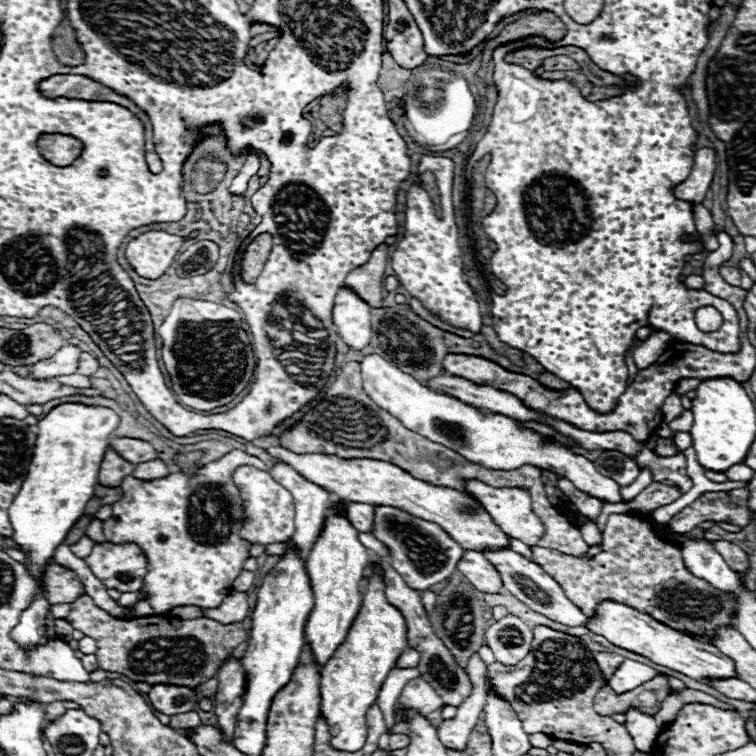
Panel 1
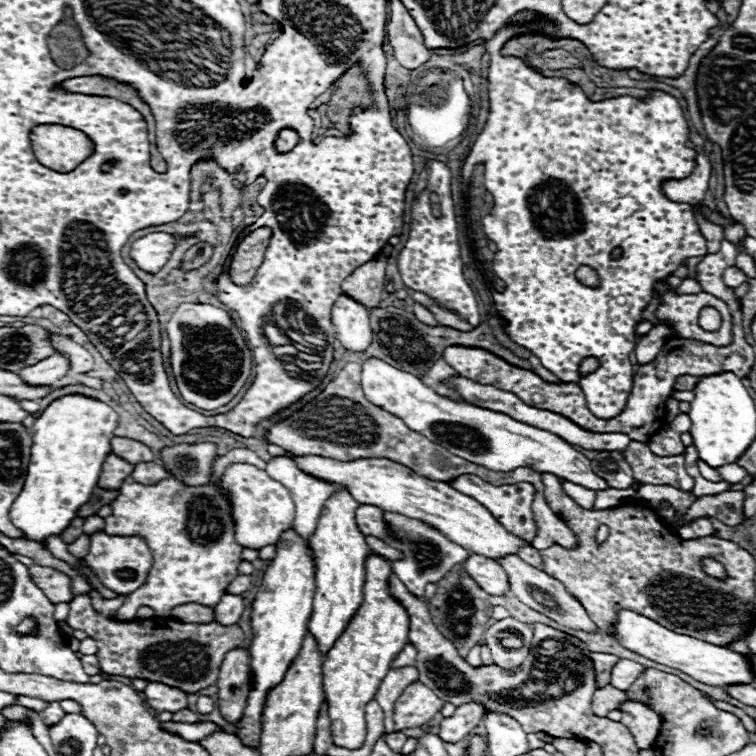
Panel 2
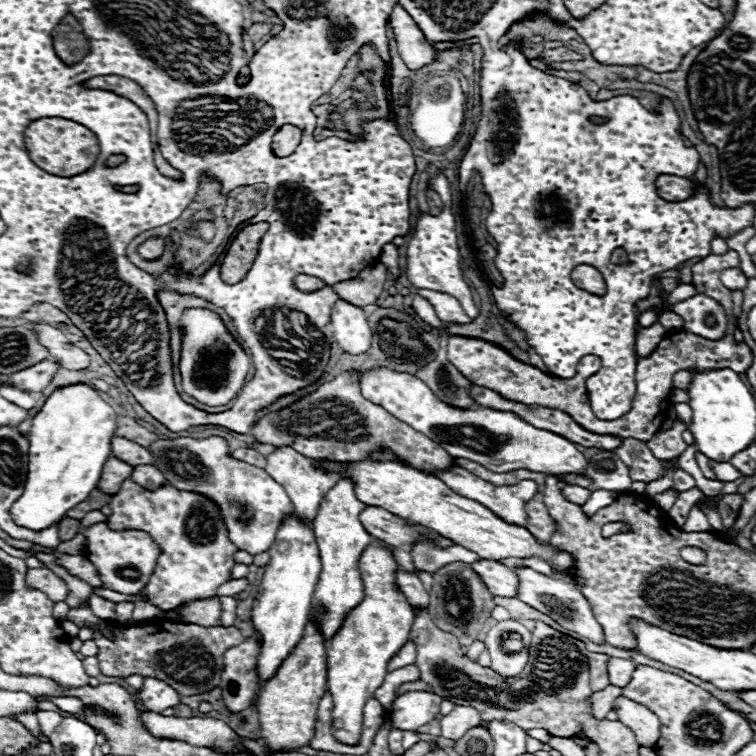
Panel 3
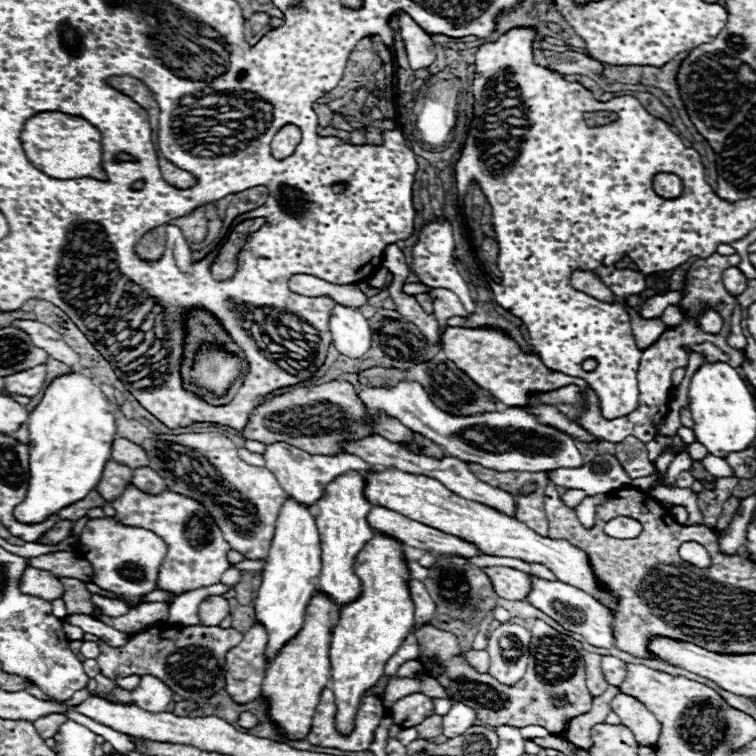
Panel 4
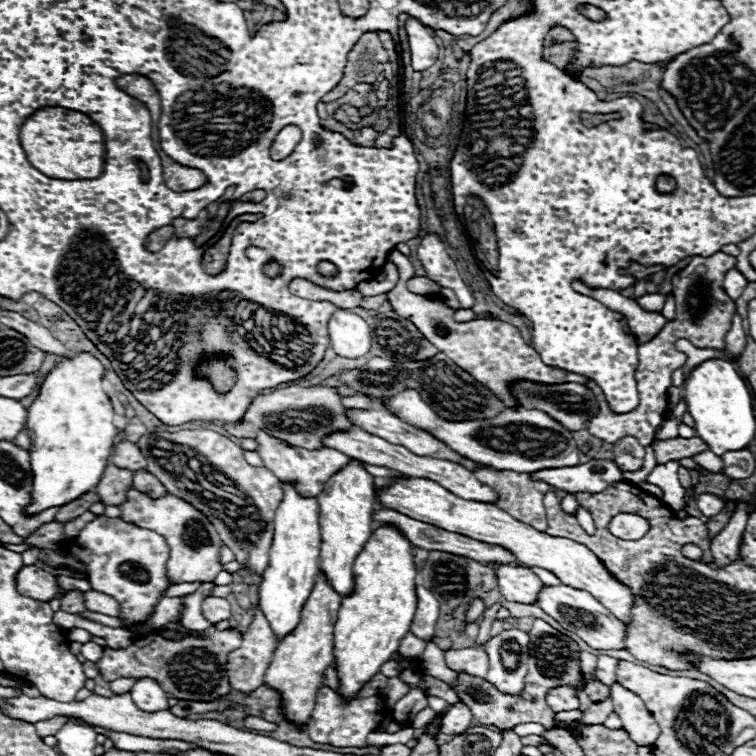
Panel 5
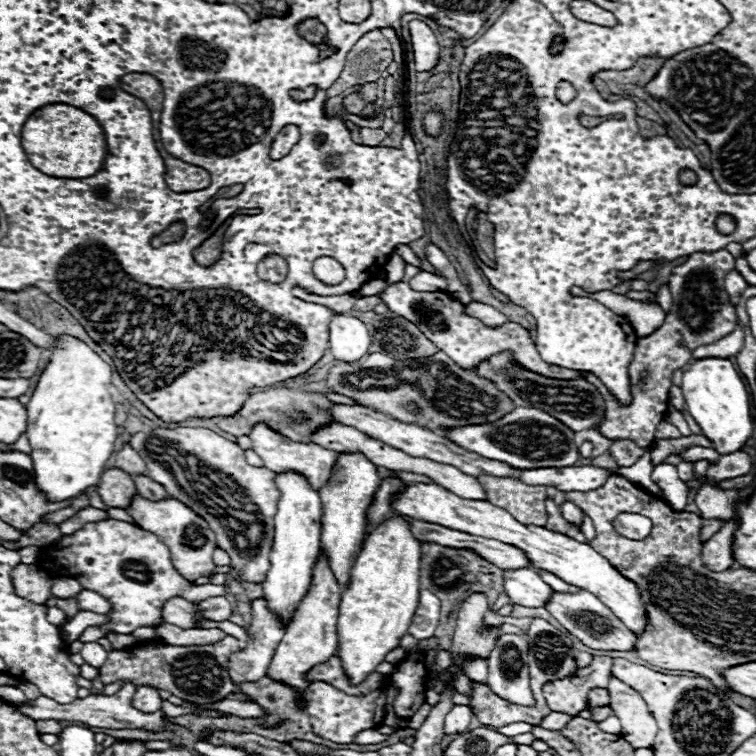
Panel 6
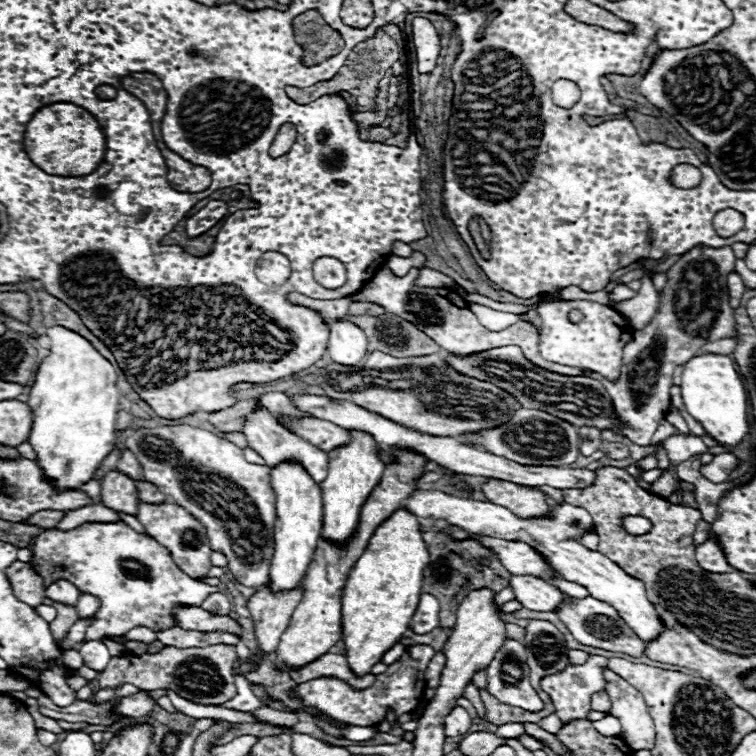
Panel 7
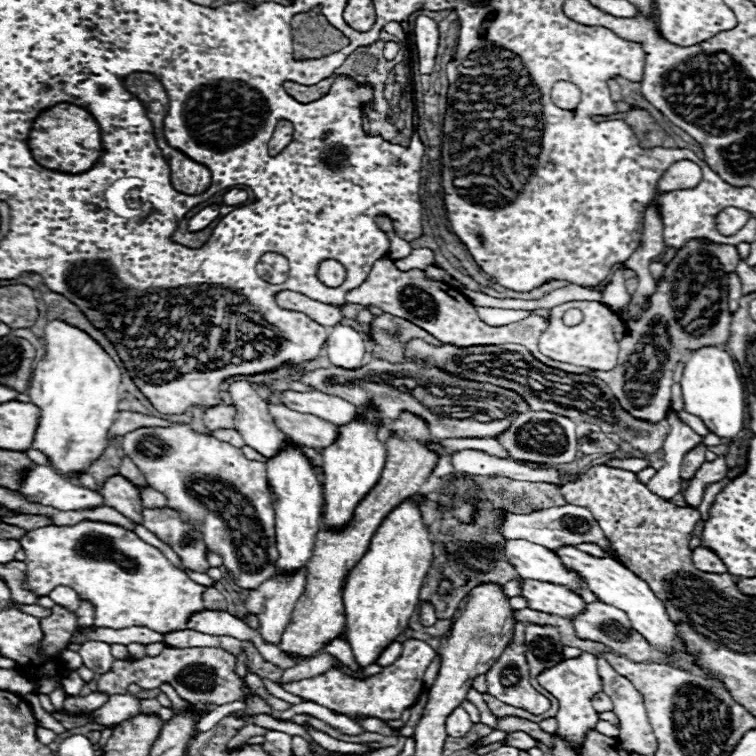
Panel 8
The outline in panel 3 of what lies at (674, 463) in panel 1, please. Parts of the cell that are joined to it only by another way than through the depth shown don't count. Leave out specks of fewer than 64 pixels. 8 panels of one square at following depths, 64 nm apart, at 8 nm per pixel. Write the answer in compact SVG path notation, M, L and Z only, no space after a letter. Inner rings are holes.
M626 438L618 450L614 450L618 458L628 466L632 480L652 482L664 474L661 460L654 458L646 446L636 438ZM674 470L674 488L676 490L690 490L694 488L694 478L684 470Z

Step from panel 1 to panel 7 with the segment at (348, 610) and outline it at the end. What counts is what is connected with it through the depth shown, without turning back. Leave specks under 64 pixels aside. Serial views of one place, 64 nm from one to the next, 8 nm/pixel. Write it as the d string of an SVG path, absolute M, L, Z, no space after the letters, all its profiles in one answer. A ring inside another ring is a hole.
M350 430L350 444L338 446L328 452L328 478L320 484L322 502L324 502L324 518L322 518L322 536L334 542L344 542L352 536L360 506L368 500L370 492L378 486L384 472L384 462L376 452L376 440L362 430Z

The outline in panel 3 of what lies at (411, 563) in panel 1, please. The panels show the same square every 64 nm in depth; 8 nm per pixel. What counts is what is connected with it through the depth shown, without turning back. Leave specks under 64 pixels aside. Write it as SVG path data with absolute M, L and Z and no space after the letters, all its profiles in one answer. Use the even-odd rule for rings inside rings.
M418 542L412 548L412 558L414 558L414 566L418 570L430 572L434 574L438 568L442 568L444 564L450 562L466 562L472 564L476 560L480 560L480 556L476 552L470 552L462 546L452 546L452 548L438 548L430 542ZM398 570L398 584L400 584L400 588L404 590L408 602L410 602L416 610L428 610L428 606L430 606L430 596L428 596L428 592L424 590L424 586L422 586L422 582L420 582L418 576L412 576L412 574L408 574L408 572Z

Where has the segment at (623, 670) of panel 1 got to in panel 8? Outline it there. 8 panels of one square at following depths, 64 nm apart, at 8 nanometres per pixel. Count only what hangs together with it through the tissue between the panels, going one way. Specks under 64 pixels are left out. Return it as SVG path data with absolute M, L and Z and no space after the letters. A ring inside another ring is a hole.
M582 652L578 658L568 658L568 660L564 660L564 662L560 662L560 664L538 674L540 686L546 688L560 704L560 710L556 714L556 720L558 720L556 736L566 738L568 744L574 746L574 750L578 750L582 746L586 732L594 730L596 722L600 720L598 712L592 708L594 694L602 692L602 682L600 682L596 664L598 664L598 660L596 660L594 654Z

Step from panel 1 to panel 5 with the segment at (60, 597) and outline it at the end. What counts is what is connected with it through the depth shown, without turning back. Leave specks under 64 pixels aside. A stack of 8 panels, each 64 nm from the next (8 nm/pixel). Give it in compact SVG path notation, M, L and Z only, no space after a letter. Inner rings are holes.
M22 566L16 574L16 588L20 594L40 602L48 602L60 592L56 578L38 566Z

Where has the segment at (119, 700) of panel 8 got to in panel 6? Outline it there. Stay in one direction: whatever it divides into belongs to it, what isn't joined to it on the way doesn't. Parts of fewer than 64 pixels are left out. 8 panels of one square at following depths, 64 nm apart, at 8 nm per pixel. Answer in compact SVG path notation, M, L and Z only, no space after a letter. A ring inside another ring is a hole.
M138 686L136 688L136 694L132 698L132 706L144 714L150 714L150 712L156 712L162 708L162 698L158 694L156 688L150 688L150 686Z

